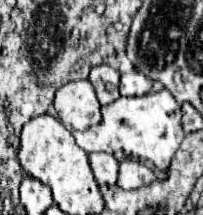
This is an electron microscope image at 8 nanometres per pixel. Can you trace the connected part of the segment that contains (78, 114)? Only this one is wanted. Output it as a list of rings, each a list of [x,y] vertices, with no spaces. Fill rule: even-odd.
[[[74,80],[58,88],[54,108],[62,124],[70,126],[72,130],[88,130],[102,120],[100,102],[90,80]]]

